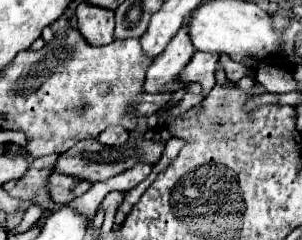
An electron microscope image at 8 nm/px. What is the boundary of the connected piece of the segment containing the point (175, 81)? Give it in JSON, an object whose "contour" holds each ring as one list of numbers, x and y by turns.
{"contour":[[189,18,187,22,179,28,179,32,171,38,167,48,163,50,161,56,155,58,155,62,149,66,147,76,145,76,145,90,155,94,155,92,177,92,185,84,181,80,183,68,189,64,195,48,191,46,189,38]]}

